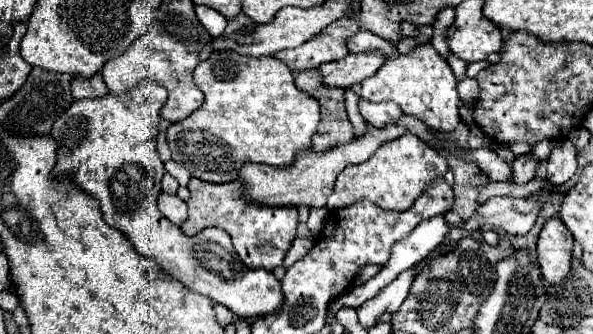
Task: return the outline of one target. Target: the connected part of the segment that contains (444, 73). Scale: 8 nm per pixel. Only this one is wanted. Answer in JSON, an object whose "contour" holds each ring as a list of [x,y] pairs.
{"contour":[[[431,44],[417,46],[411,50],[413,54],[395,56],[385,60],[385,64],[375,72],[375,76],[361,82],[361,98],[369,102],[391,100],[401,106],[401,110],[409,116],[421,118],[435,132],[453,132],[461,122],[459,116],[459,94],[457,80],[449,64],[435,52]]]}

